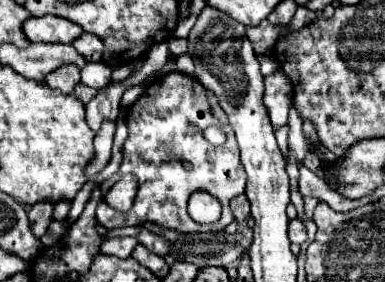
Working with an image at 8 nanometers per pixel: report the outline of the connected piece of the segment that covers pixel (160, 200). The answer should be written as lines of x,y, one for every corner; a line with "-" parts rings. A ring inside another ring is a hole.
168,72
162,74
162,80
152,80
144,94
128,108
126,116
128,138
124,142
124,158
120,172
136,174
140,180
134,206
124,214
100,200
96,208
96,220
108,230
120,226
142,226
146,222
152,222
178,232
204,232
206,228
194,222
186,210
192,192
204,190
218,198
222,204
222,216
218,222
210,224
210,230
216,232
226,228
234,220
228,202
234,196
244,194
246,172
242,170
234,138
230,138
232,142
228,140
226,146
212,146
202,136
202,130
214,124
220,122
212,114
206,90
196,78
182,72
-
192,126
198,130
194,134
184,134
184,130

